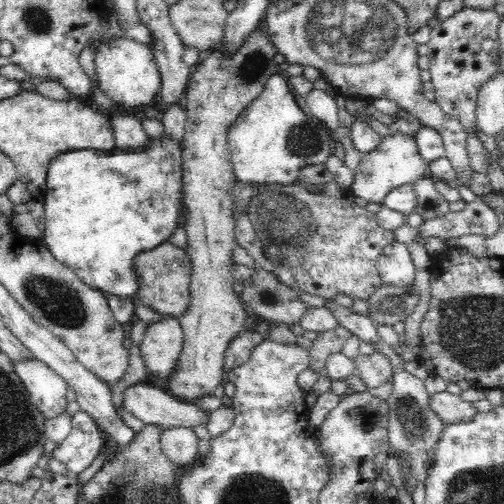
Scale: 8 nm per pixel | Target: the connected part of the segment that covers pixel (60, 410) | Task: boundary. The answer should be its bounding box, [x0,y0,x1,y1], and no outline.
[13,357,68,419]

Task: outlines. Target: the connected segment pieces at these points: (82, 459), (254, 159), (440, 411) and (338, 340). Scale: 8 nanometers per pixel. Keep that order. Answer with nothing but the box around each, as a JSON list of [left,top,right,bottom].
[[51,411,109,476],[227,73,334,186],[430,391,478,424],[308,326,352,374]]

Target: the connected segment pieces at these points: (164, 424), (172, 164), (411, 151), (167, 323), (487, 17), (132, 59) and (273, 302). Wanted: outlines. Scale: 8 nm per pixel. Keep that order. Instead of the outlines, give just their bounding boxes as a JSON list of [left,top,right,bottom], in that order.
[[121,382,209,429],[42,133,184,297],[351,133,429,205],[139,318,184,376],[427,7,501,132],[94,36,162,106],[241,267,309,325]]

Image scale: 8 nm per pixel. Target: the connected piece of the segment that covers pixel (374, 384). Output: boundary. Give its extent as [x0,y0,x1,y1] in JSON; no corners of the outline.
[355,351,392,389]

